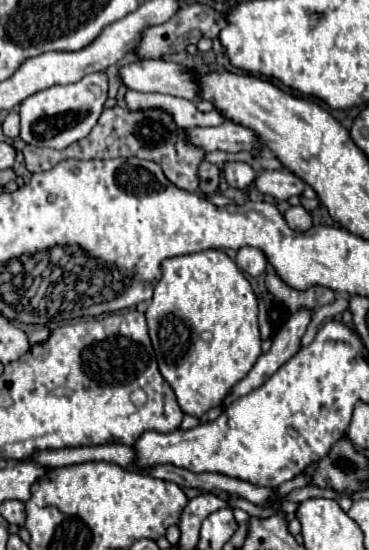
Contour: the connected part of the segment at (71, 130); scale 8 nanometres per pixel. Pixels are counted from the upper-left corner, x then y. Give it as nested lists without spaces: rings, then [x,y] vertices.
[[[90,73],[78,83],[70,85],[52,85],[44,91],[38,91],[20,103],[22,129],[20,137],[34,147],[64,149],[78,139],[84,139],[92,127],[98,123],[98,117],[108,99],[108,77],[106,73]]]

